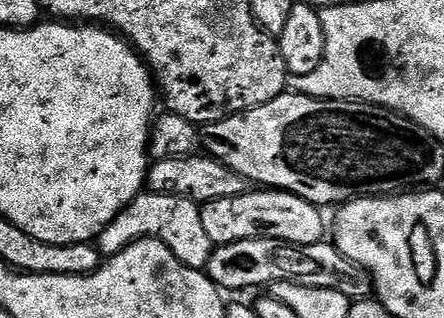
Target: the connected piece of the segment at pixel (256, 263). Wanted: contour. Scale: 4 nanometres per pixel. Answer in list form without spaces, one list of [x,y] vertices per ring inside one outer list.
[[[251,238],[214,247],[207,275],[218,288],[224,290],[228,284],[241,284],[246,290],[272,286],[279,282],[295,282],[299,286],[315,286],[327,290],[339,290],[356,302],[374,295],[373,277],[344,256],[332,242],[320,244],[289,244],[285,240]]]

